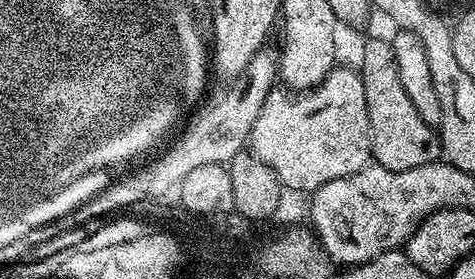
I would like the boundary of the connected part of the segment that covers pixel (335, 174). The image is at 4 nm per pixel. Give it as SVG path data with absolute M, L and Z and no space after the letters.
M331 69L314 90L272 90L265 108L261 108L261 116L250 123L250 153L269 164L288 191L314 192L329 184L329 180L341 180L341 176L364 170L372 161L363 75L358 69L339 69Z

